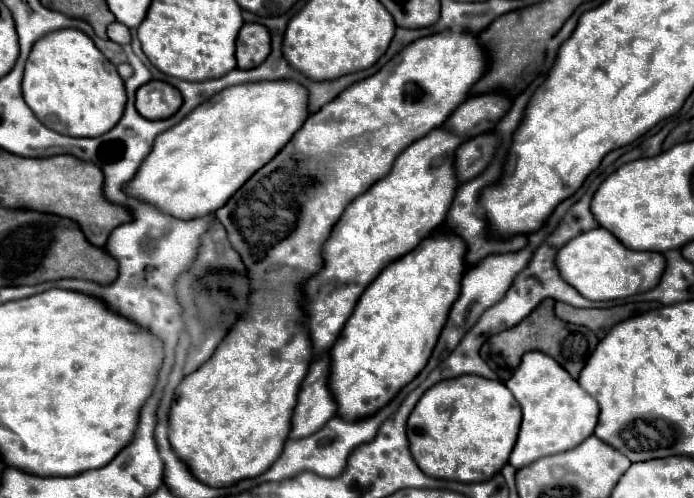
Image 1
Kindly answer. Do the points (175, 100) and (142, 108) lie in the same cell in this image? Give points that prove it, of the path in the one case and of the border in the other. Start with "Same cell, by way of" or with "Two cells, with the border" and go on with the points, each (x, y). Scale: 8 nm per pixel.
Same cell, by way of (168, 111)

